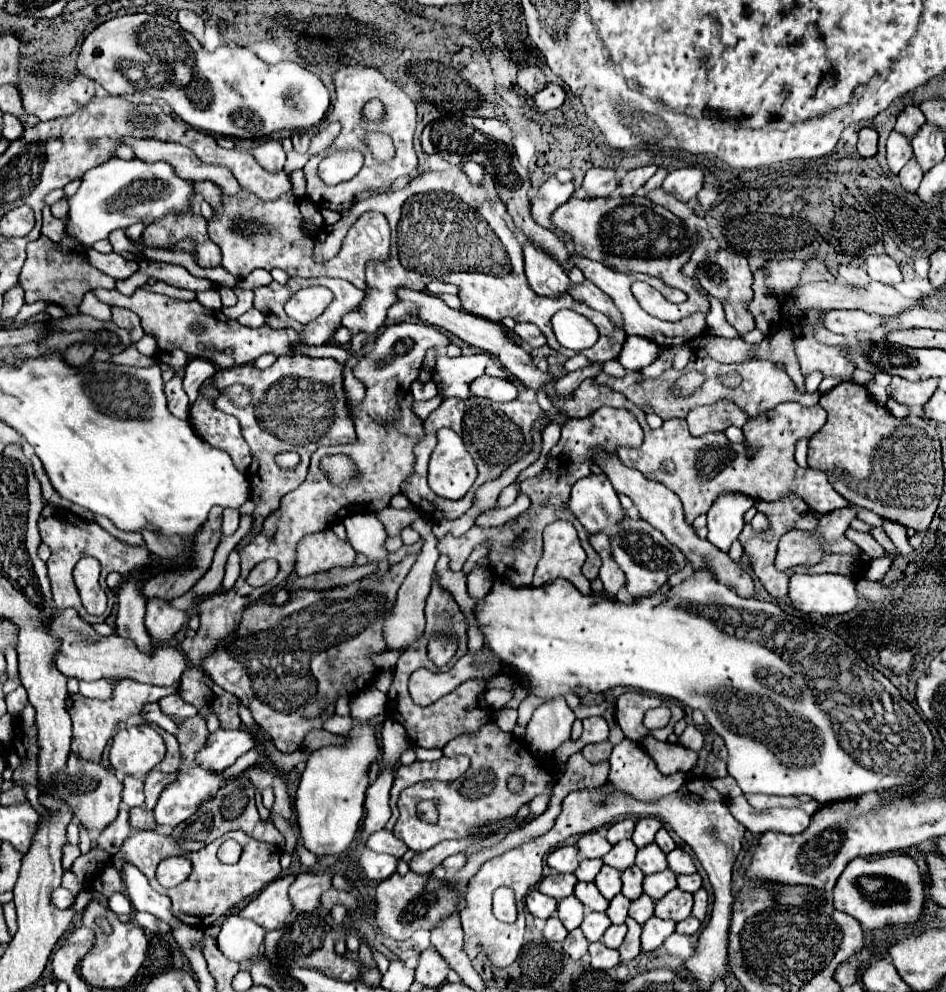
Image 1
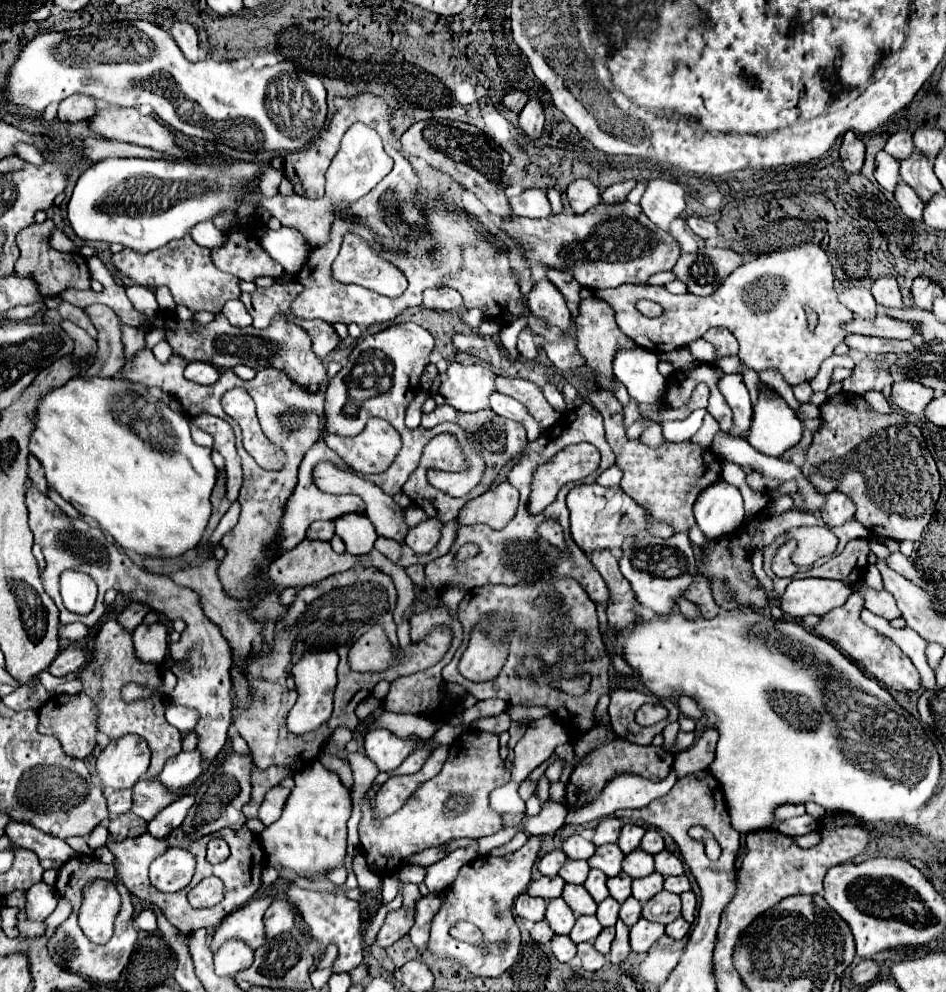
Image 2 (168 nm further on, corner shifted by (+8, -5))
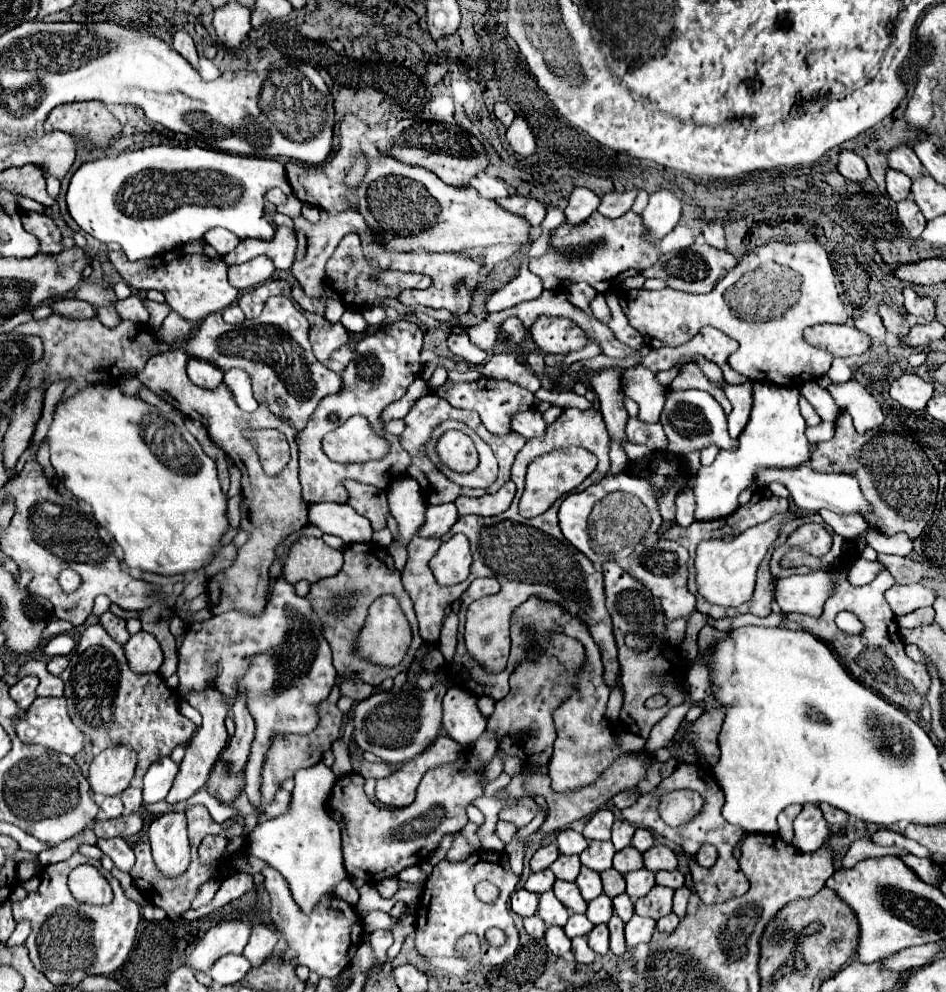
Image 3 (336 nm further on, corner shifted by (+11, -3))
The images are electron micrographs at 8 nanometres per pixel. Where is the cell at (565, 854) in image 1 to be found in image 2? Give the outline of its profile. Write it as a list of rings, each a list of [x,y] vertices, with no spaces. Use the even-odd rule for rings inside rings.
[[[550,851],[550,853],[546,853],[542,859],[540,859],[540,863],[538,863],[538,871],[542,873],[542,875],[556,875],[558,871],[560,871],[560,867],[564,865],[564,861],[566,861],[566,855],[564,855],[564,851]]]

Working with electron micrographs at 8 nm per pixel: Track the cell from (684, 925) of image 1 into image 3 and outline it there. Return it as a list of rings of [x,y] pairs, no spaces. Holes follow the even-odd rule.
[[[669,913],[669,915],[665,915],[661,921],[657,921],[657,929],[659,929],[661,933],[671,933],[671,931],[677,929],[677,925],[679,925],[679,917],[677,917],[675,913]]]

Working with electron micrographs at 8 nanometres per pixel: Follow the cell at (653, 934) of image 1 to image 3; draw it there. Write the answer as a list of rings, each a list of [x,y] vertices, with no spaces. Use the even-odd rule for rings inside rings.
[[[633,915],[629,923],[625,923],[625,939],[627,947],[637,947],[639,943],[647,943],[653,937],[655,931],[655,921],[649,917],[639,917]]]

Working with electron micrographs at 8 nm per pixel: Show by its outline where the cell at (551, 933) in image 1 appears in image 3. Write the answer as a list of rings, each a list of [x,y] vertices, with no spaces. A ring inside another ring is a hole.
[[[533,915],[533,917],[527,917],[527,919],[523,919],[525,921],[525,931],[531,935],[531,937],[535,937],[535,939],[541,939],[543,935],[545,935],[545,931],[547,931],[547,925],[537,917],[537,915]]]

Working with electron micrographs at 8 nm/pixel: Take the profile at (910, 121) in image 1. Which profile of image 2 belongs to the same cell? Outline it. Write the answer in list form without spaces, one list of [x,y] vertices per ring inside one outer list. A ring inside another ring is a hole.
[[[896,131],[894,135],[888,137],[884,151],[892,155],[896,161],[904,161],[912,155],[914,143],[912,143],[912,133],[910,131]]]

